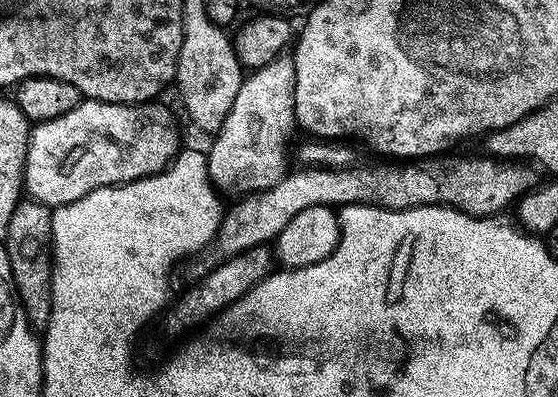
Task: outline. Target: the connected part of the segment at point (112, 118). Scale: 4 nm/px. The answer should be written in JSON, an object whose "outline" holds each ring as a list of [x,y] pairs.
{"outline":[[[83,99],[80,100],[77,107],[73,107],[73,111],[69,111],[57,119],[38,122],[38,124],[32,128],[31,138],[27,141],[27,158],[25,159],[25,167],[23,168],[23,183],[26,192],[31,192],[28,194],[30,194],[34,200],[40,201],[45,206],[58,207],[60,205],[68,205],[98,189],[104,189],[110,185],[127,185],[131,181],[141,180],[142,177],[153,177],[156,173],[163,172],[163,170],[174,161],[175,155],[179,152],[180,148],[181,142],[179,142],[179,129],[175,126],[175,121],[171,118],[170,111],[162,109],[162,107],[159,106],[159,103],[118,105],[117,103],[105,103],[104,101]]]}

